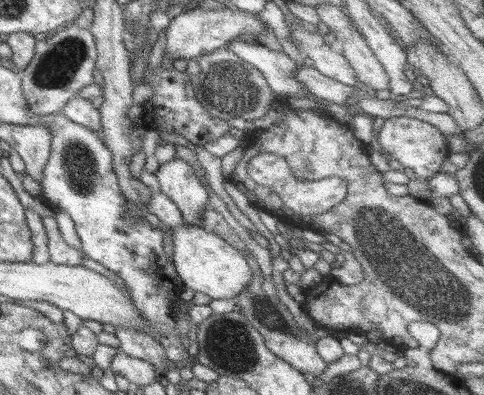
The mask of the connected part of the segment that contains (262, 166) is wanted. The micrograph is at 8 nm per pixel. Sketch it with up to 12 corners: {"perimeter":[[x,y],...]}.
{"perimeter":[[259,154],[247,176],[297,216],[318,216],[347,195],[345,180],[299,180],[280,156]]}

